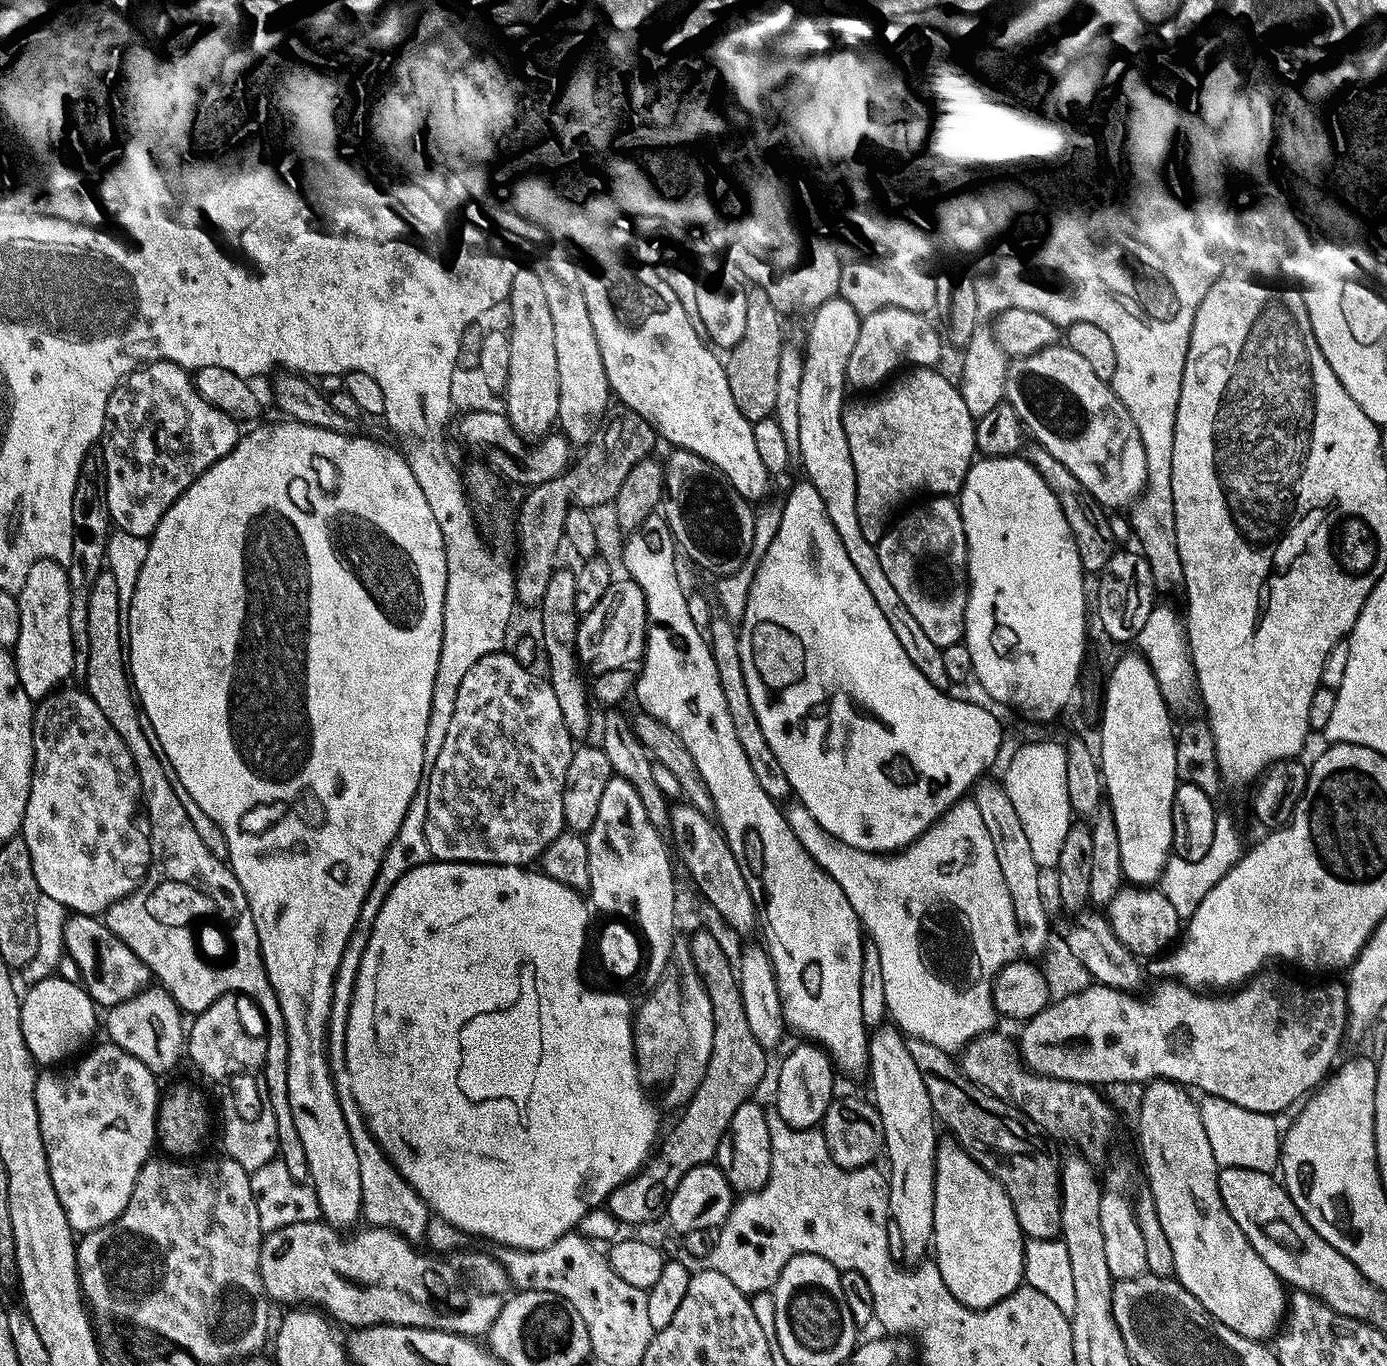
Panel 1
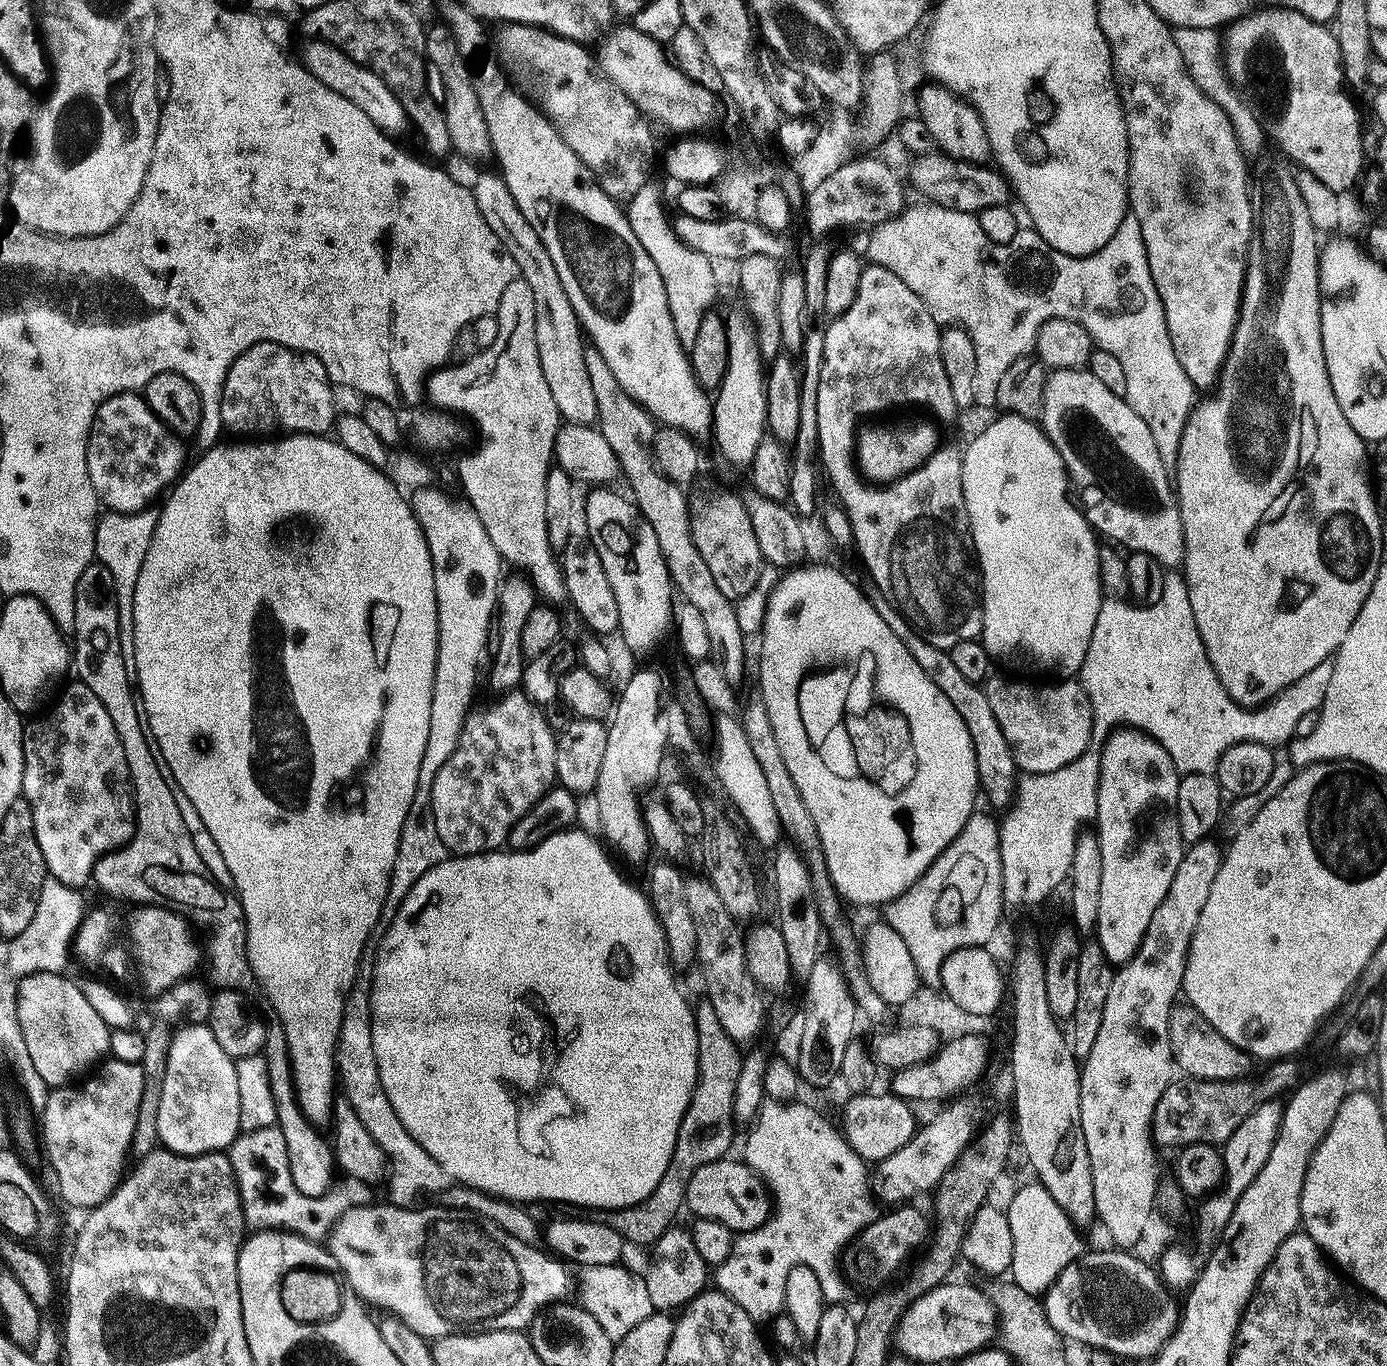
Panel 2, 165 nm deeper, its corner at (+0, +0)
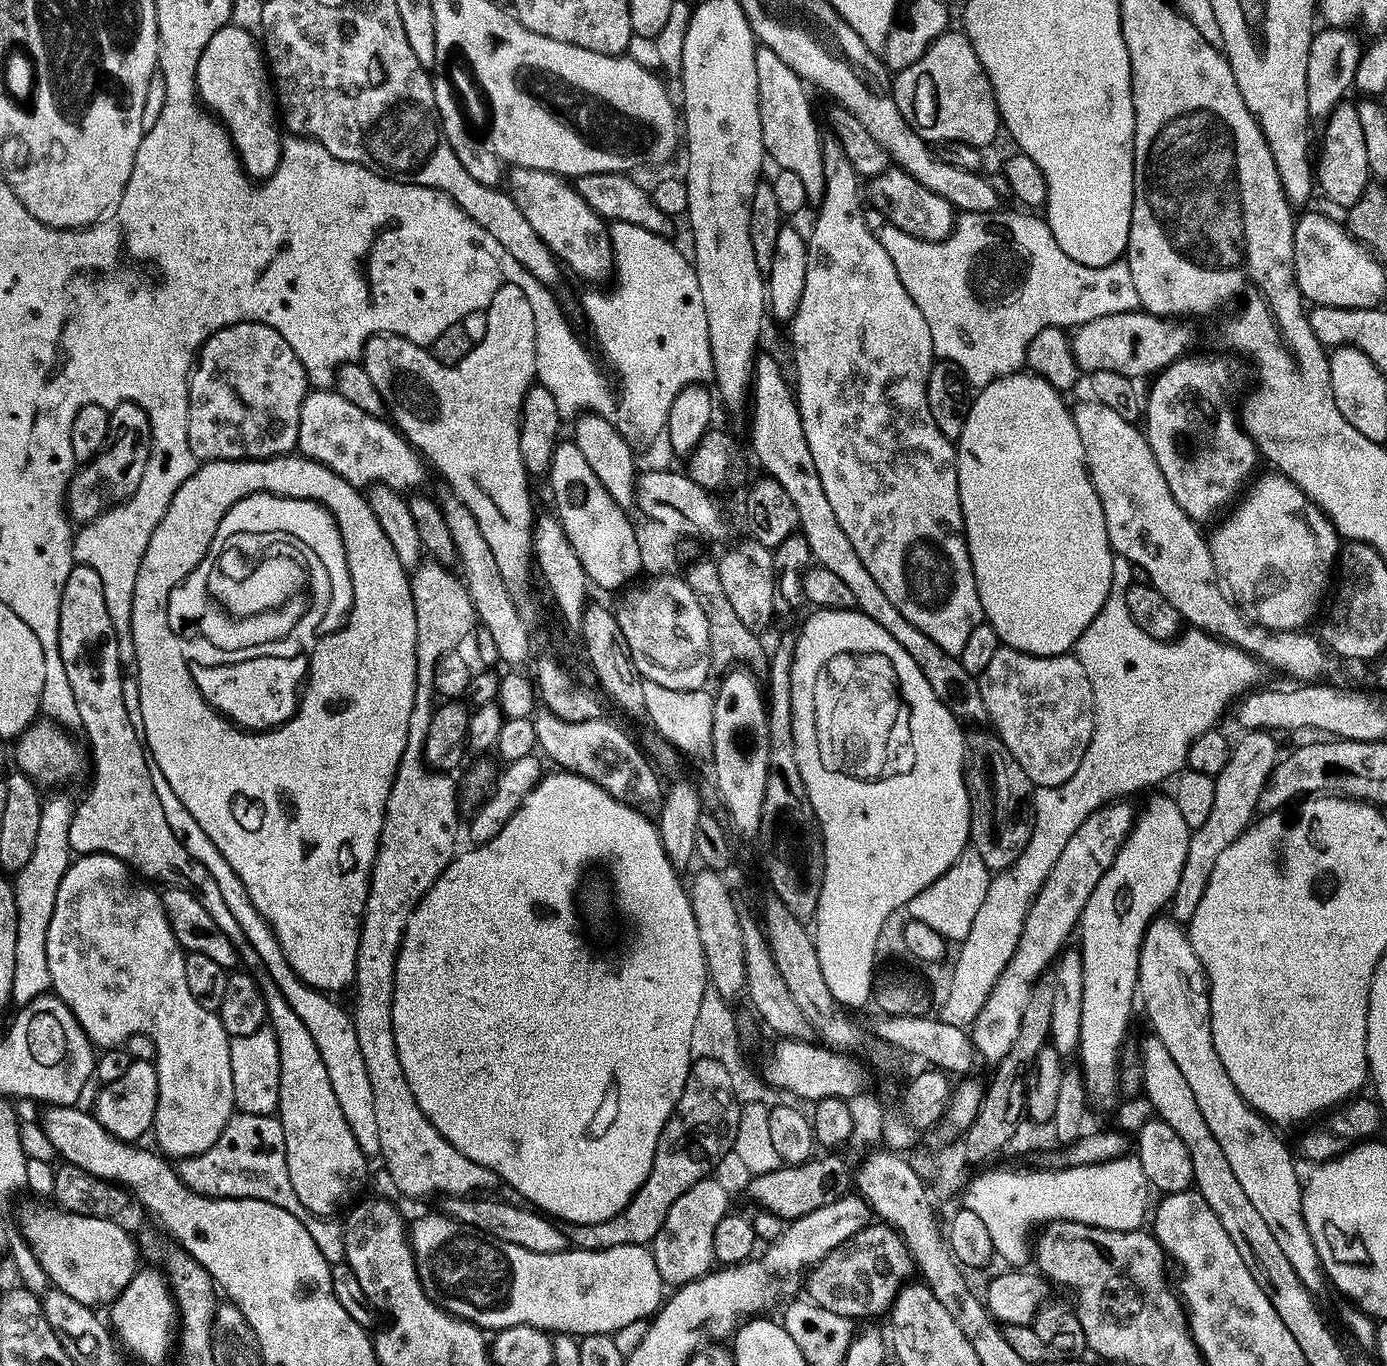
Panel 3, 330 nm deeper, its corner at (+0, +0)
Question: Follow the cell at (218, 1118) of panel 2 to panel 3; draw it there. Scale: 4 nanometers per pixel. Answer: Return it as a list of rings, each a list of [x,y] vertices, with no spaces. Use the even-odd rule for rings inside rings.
[[[82,856],[66,870],[66,878],[62,878],[62,886],[58,886],[58,903],[54,906],[54,918],[50,918],[50,934],[47,938],[46,956],[48,969],[52,979],[51,991],[69,1007],[74,1018],[81,1024],[82,1030],[89,1038],[89,1042],[100,1050],[111,1050],[121,1047],[122,1042],[130,1036],[149,1036],[154,1038],[158,1046],[156,1059],[156,1073],[160,1083],[160,1097],[156,1111],[154,1137],[160,1143],[159,1151],[173,1161],[190,1160],[193,1156],[201,1156],[222,1138],[222,1132],[237,1115],[236,1099],[234,1098],[234,1069],[230,1066],[230,1046],[232,1040],[222,1026],[219,1015],[209,1005],[198,1002],[186,982],[186,953],[181,948],[174,930],[170,926],[168,912],[164,908],[161,893],[151,883],[145,882],[123,860],[113,856]]]

